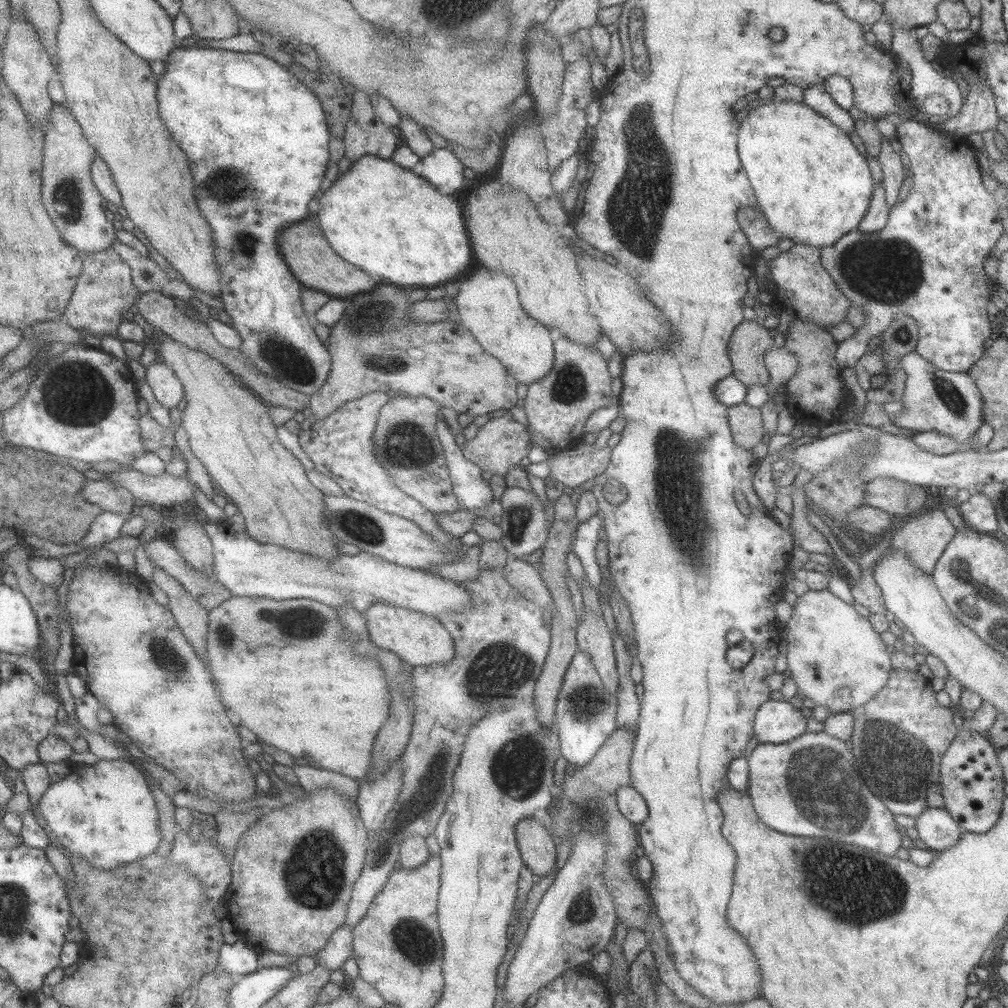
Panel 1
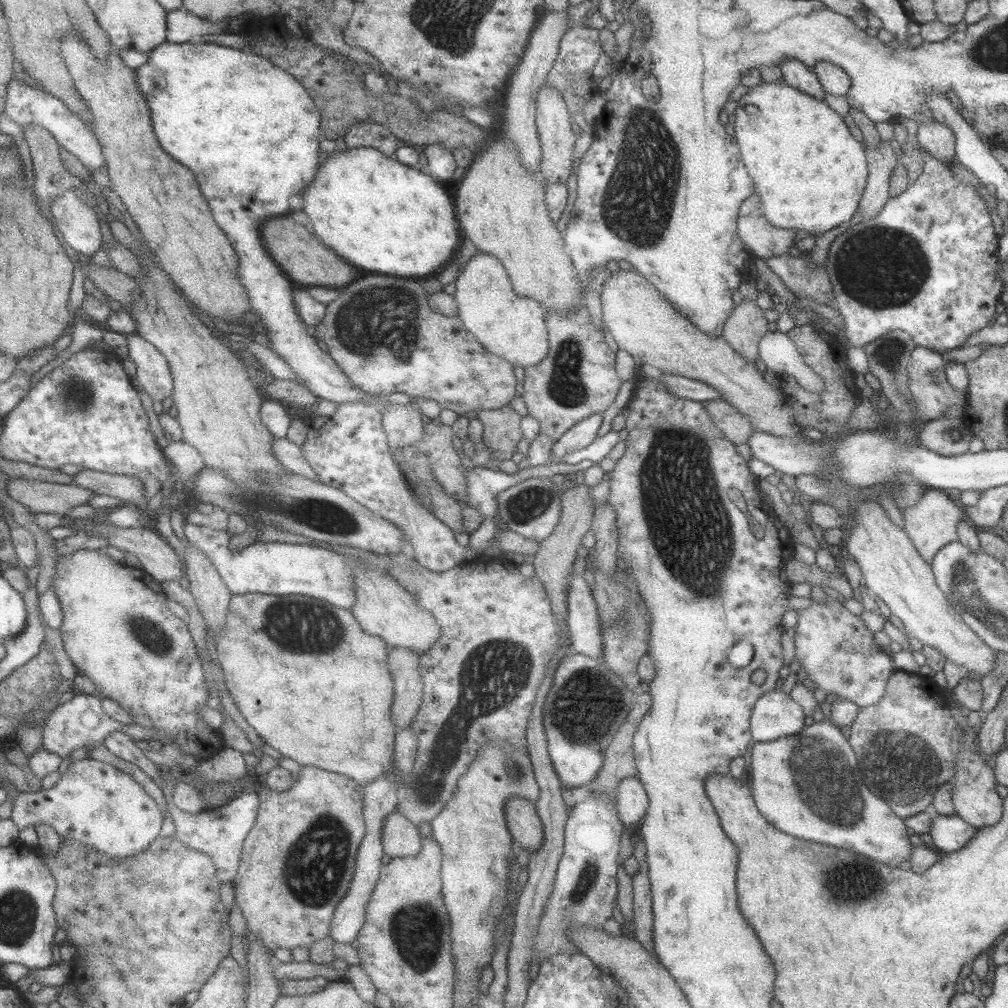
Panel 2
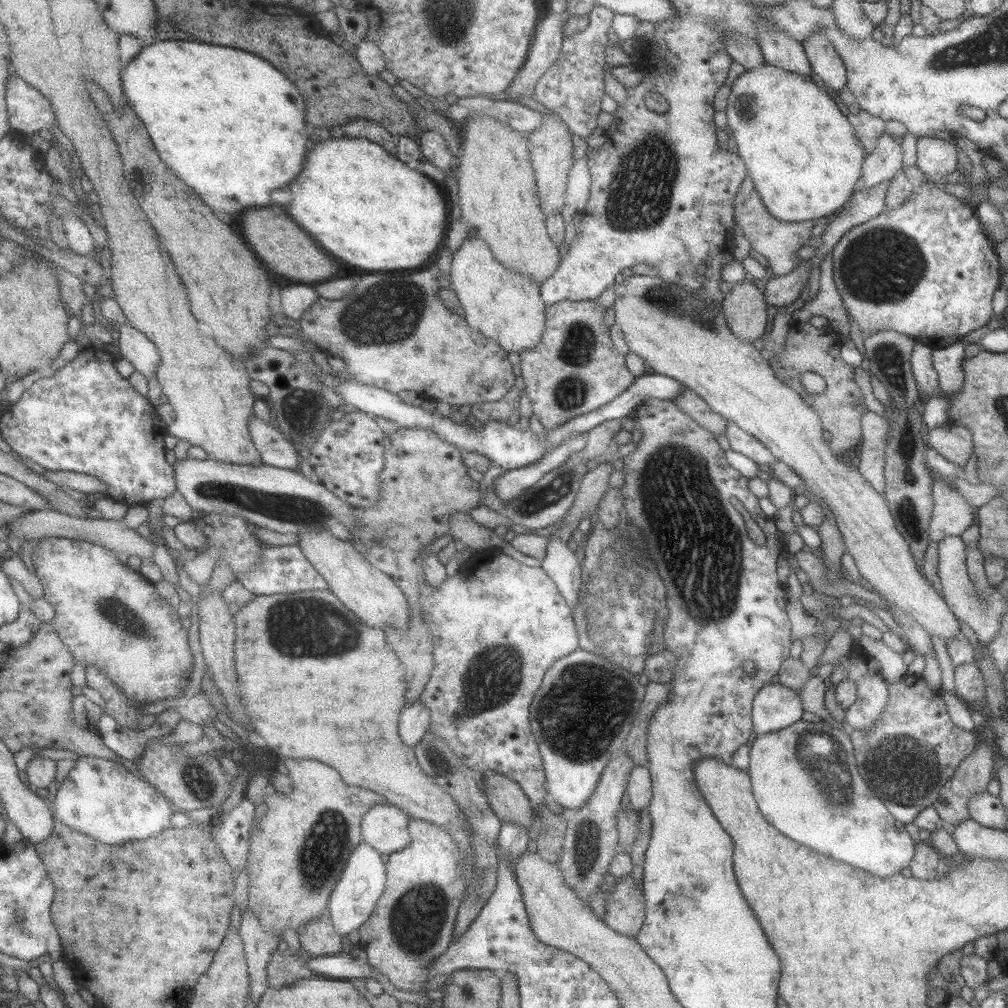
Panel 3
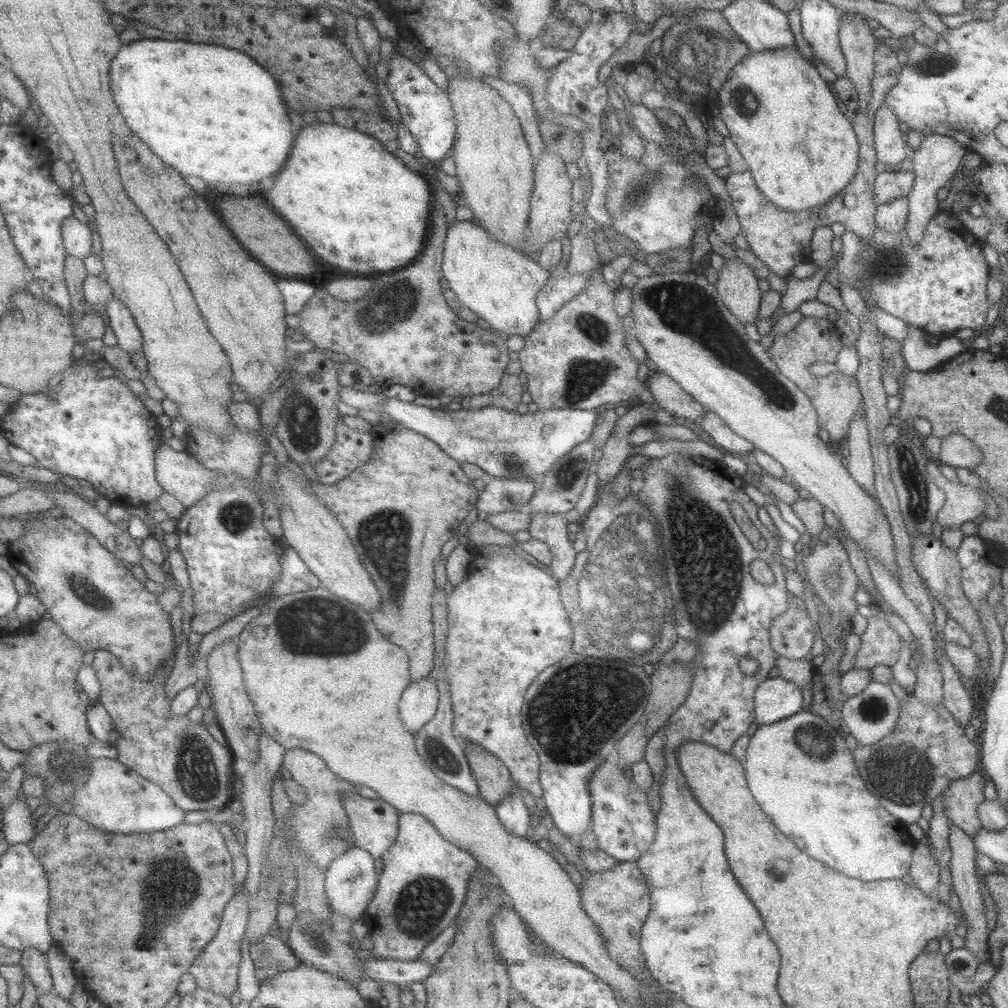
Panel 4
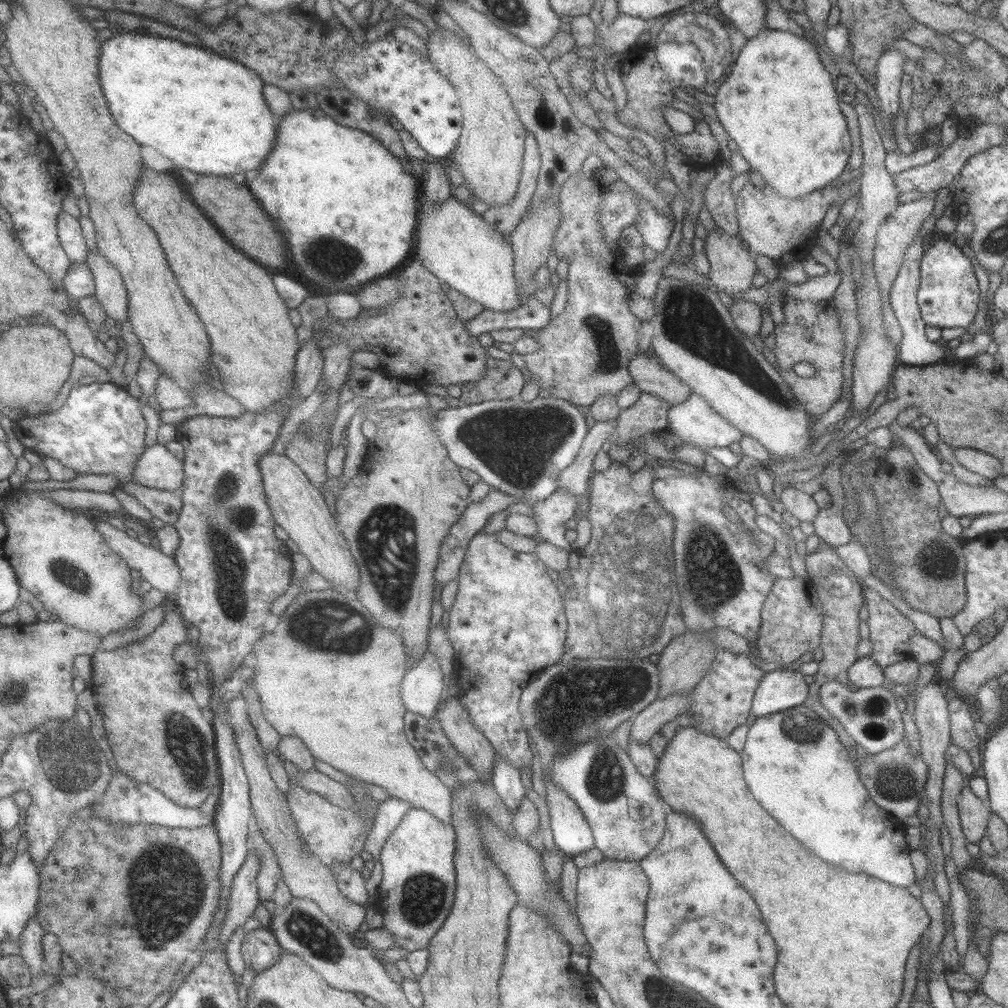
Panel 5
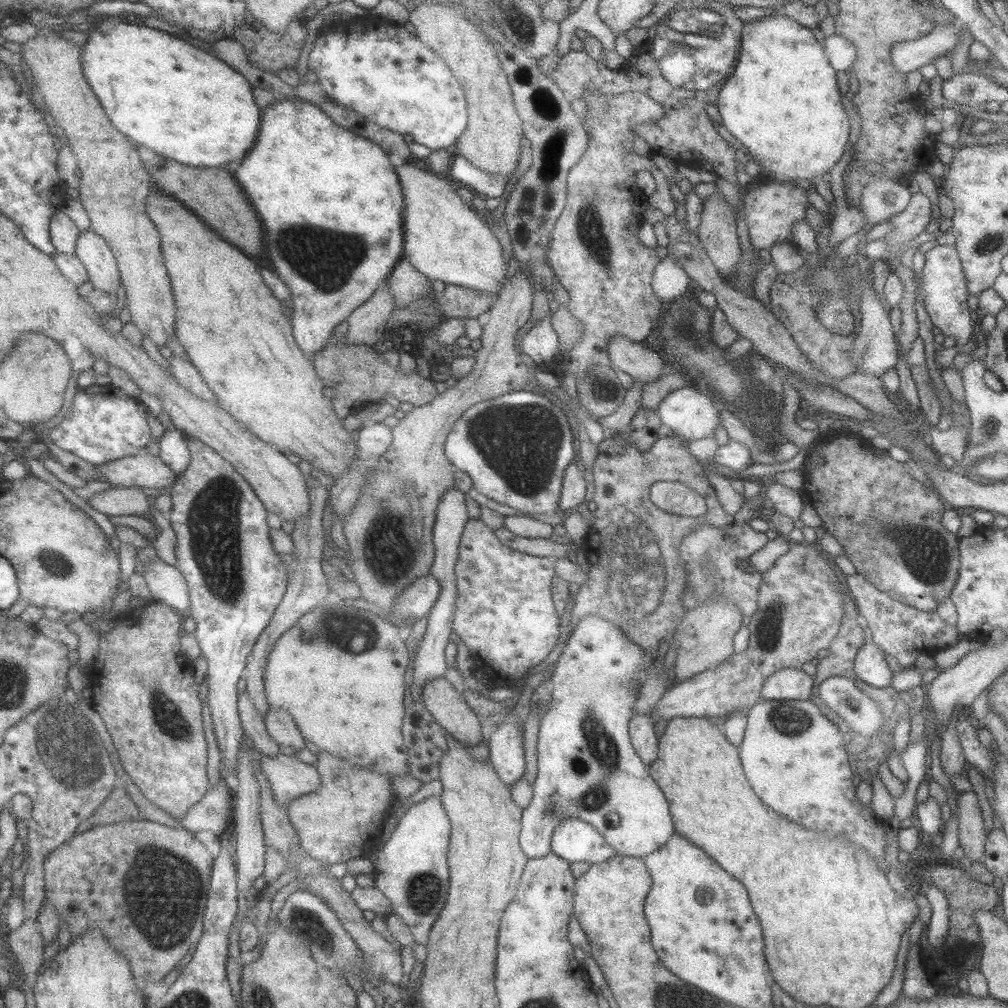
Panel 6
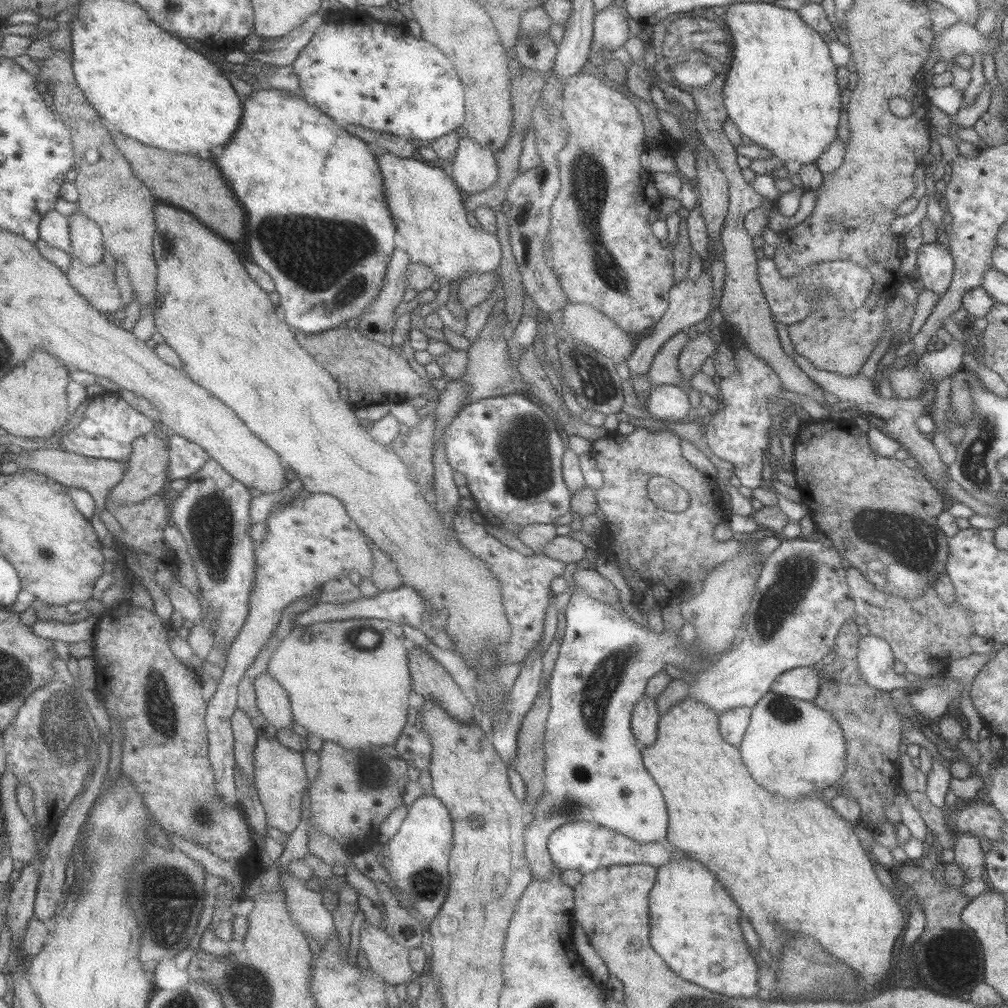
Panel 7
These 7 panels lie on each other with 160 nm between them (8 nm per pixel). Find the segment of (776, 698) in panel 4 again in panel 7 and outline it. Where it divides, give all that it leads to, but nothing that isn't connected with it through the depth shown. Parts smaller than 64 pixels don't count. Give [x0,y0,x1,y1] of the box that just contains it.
[770,666,819,702]

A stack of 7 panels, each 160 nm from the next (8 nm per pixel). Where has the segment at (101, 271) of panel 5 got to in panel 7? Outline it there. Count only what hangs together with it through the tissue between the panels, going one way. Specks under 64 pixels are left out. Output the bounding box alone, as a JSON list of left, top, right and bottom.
[68,211,106,265]

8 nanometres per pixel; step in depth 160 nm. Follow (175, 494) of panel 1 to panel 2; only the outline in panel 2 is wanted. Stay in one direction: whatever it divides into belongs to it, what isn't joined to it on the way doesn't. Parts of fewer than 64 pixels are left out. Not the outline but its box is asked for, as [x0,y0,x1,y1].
[72,469,147,510]

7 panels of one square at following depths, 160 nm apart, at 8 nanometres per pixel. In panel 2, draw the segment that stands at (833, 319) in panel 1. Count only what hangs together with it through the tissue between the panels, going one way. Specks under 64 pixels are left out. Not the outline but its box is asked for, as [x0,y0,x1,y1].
[764,252,833,306]

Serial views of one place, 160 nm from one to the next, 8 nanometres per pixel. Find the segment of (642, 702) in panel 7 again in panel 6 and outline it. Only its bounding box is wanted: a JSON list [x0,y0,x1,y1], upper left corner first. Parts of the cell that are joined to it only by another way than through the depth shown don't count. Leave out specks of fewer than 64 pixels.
[628,713,658,766]

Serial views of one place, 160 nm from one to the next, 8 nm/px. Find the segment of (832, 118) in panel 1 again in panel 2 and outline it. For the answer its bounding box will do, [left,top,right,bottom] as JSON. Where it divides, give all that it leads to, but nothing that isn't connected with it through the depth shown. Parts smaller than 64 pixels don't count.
[778,58,825,101]

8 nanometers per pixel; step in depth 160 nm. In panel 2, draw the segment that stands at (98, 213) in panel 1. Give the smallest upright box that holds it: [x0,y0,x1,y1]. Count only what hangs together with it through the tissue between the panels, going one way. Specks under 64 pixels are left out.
[51,190,103,258]

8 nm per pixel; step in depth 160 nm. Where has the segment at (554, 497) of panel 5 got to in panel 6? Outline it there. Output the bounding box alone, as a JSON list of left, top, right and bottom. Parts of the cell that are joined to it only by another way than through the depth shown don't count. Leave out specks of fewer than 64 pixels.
[557,462,590,514]

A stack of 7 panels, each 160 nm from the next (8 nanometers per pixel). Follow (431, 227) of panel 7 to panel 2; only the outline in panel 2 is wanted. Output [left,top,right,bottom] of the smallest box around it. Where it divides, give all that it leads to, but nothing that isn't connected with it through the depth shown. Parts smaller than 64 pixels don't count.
[455,254,547,366]

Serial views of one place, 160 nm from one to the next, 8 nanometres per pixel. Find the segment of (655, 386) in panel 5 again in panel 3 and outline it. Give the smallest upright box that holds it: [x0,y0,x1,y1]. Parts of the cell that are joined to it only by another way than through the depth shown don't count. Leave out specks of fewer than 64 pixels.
[670,387,727,434]

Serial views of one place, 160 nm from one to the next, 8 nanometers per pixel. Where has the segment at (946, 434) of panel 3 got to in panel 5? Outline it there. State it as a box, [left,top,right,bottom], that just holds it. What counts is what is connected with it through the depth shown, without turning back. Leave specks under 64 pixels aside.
[951,448,1001,481]

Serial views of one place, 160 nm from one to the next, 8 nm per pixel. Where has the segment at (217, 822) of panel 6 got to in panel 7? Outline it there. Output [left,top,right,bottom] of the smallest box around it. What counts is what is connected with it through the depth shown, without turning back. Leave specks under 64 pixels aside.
[205,493,373,806]

